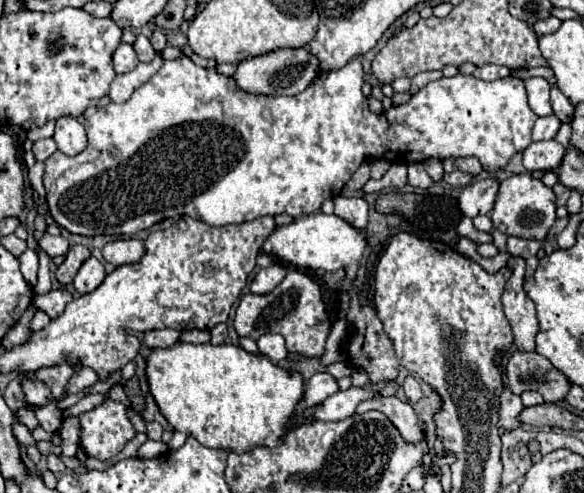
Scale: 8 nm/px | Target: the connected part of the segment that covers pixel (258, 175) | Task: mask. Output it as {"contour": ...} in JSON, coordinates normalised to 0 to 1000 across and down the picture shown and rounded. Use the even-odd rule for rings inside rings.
{"contour":[[[308,114],[301,122],[281,122],[277,138],[240,178],[229,183],[229,191],[209,207],[188,207],[178,219],[168,219],[158,235],[147,239],[144,260],[151,272],[151,296],[144,308],[130,312],[130,316],[113,316],[103,304],[96,304],[75,333],[79,333],[79,353],[75,353],[75,377],[79,377],[79,410],[86,422],[89,442],[113,462],[123,475],[140,475],[140,479],[168,479],[168,475],[216,475],[226,479],[240,467],[260,462],[264,454],[271,454],[274,446],[284,442],[298,442],[298,438],[325,438],[336,446],[346,446],[360,458],[387,458],[387,454],[411,454],[411,450],[425,450],[445,438],[469,438],[469,434],[497,434],[500,442],[510,438],[524,438],[534,430],[545,430],[551,410],[562,402],[572,402],[582,394],[586,377],[603,361],[603,353],[627,329],[627,325],[661,325],[671,333],[705,333],[705,329],[726,329],[729,320],[788,320],[788,316],[812,316],[822,325],[825,341],[839,353],[856,349],[870,325],[884,312],[894,308],[908,296],[908,272],[911,272],[911,256],[918,247],[921,235],[914,235],[914,227],[904,215],[901,203],[901,174],[897,162],[870,154],[860,162],[846,162],[846,166],[829,166],[829,162],[815,162],[812,154],[798,154],[798,150],[784,150],[777,158],[753,158],[747,166],[736,166],[733,174],[726,174],[723,183],[716,183],[695,211],[685,215],[671,215],[664,223],[658,223],[654,231],[640,231],[630,219],[630,207],[620,191],[620,170],[623,170],[623,142],[620,130],[606,118],[599,122],[592,134],[575,138],[568,146],[562,146],[558,154],[545,158],[534,174],[527,174],[521,187],[507,191],[507,195],[442,195],[442,191],[428,191],[428,187],[414,187],[404,174],[404,162],[397,154],[384,154],[373,150],[370,142],[356,142],[356,138],[342,138],[336,134],[322,114]],[[449,223],[462,223],[462,239],[452,243],[449,239]]]}

